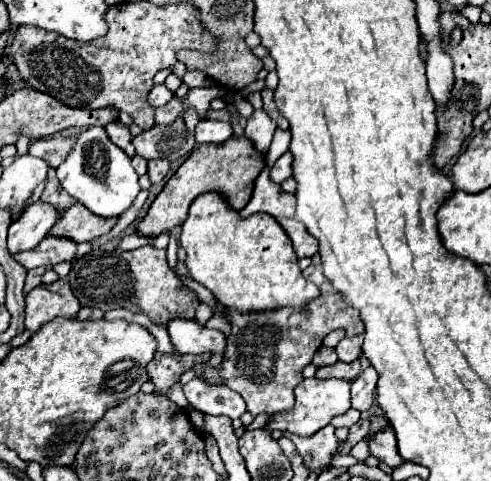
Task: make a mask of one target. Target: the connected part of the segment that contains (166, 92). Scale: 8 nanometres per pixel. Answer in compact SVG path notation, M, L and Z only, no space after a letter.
M158 84L158 86L154 86L154 88L150 90L148 100L150 100L150 106L158 108L158 106L163 106L168 103L173 96L174 93L171 92L165 84Z

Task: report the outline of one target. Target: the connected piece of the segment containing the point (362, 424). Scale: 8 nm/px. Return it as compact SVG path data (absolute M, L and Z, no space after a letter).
M362 418L360 422L356 422L356 424L350 428L348 440L340 446L340 454L342 454L342 456L344 456L344 454L348 454L348 452L350 452L350 448L352 448L356 442L360 442L366 434L368 434L368 418Z

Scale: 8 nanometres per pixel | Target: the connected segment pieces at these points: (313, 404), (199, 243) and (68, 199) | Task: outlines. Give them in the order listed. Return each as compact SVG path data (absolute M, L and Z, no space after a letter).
M306 378L294 388L294 394L296 394L294 408L290 412L274 414L268 422L268 430L282 430L282 432L288 430L288 432L298 434L298 436L312 436L314 432L318 432L320 428L330 424L330 420L334 416L350 410L350 382L348 380Z
M214 192L202 194L192 202L190 214L182 224L180 244L186 250L188 278L206 286L222 306L240 314L270 312L286 306L302 312L306 304L320 296L318 286L302 276L292 242L272 216L252 214L250 218L240 218Z
M54 168L48 170L48 176L46 176L46 182L44 182L44 192L42 192L42 196L40 196L40 202L54 206L60 218L66 214L66 210L68 210L72 204L76 204L76 198L72 198L68 192L64 192L64 190L60 188L60 182L56 180Z

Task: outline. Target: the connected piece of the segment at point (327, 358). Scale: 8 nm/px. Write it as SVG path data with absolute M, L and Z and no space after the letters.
M322 346L316 354L314 354L314 358L312 358L312 364L314 366L328 366L328 364L334 364L338 360L338 356L336 356L336 352L332 350L332 348L326 348L326 346Z

